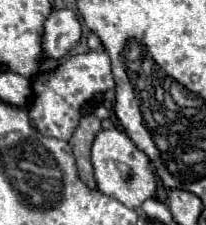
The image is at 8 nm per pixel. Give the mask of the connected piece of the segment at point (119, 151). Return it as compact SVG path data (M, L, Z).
M113 127L109 131L103 129L95 137L91 155L93 155L91 161L93 161L93 169L95 169L95 183L103 195L121 201L129 209L139 209L145 199L155 195L157 181L155 181L153 169L149 167L149 157L143 151L139 151L135 147L135 143L127 137L127 133L123 133L121 129L117 129L117 127Z

